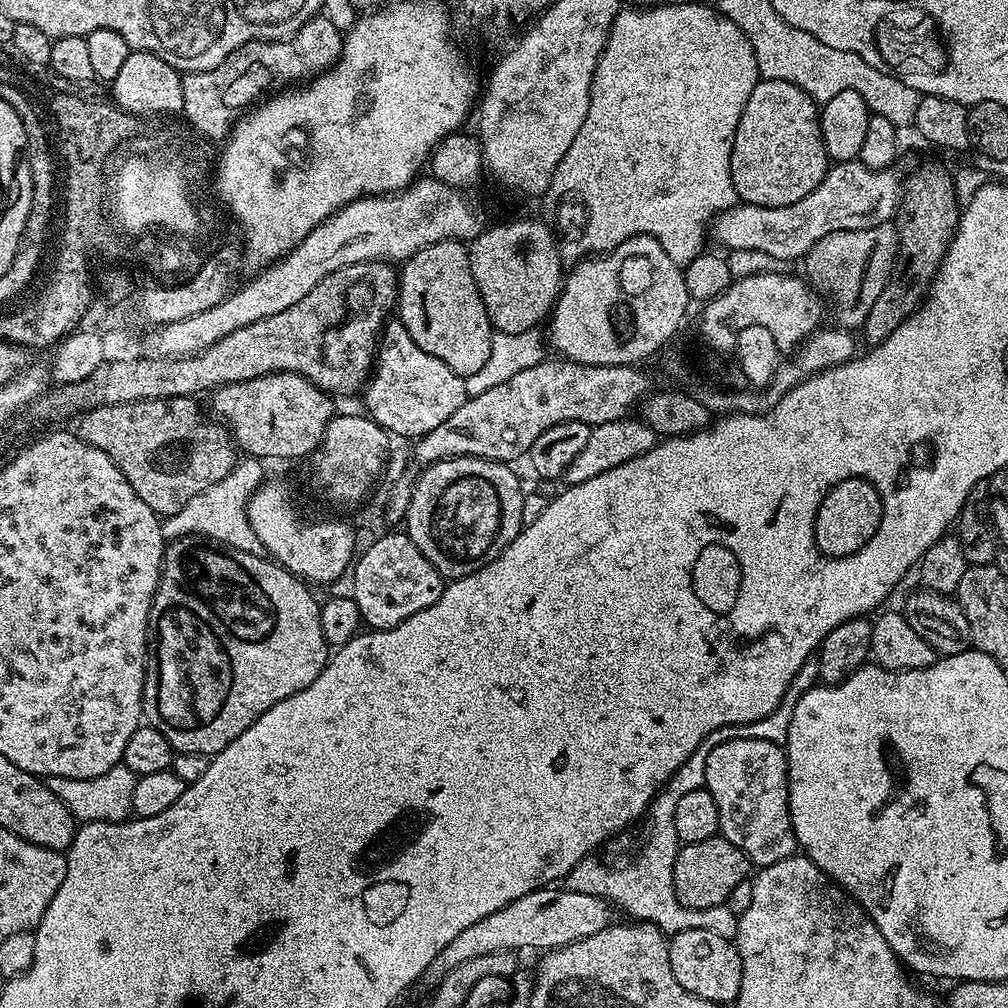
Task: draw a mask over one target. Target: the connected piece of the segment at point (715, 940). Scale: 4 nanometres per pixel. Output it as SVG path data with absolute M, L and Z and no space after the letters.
M682 930L671 933L668 942L670 954L670 970L674 970L674 979L678 981L682 990L692 990L698 998L706 998L717 1006L731 1005L736 999L738 990L742 986L742 958L738 954L735 943L729 937L718 934L714 930Z

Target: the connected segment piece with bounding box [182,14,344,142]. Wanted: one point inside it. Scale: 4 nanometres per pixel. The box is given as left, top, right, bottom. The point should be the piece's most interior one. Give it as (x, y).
(213, 100)

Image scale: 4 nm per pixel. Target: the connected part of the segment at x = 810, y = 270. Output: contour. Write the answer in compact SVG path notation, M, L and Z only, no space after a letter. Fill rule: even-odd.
M895 223L879 224L862 230L838 230L834 234L826 234L826 238L818 241L802 257L802 265L804 264L802 276L827 301L830 308L830 303L832 303L832 308L836 311L836 320L840 323L837 325L841 329L860 330L863 329L866 322L870 306L874 306L874 302L878 302L878 294L882 294L882 290L886 290L886 282L892 277L892 273L897 267L899 254L900 239L896 233Z

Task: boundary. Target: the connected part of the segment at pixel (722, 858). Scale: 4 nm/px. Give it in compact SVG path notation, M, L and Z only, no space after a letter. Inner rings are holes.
M719 834L706 838L706 842L685 844L676 854L674 862L674 890L687 908L719 908L727 905L730 893L738 882L749 879L748 856L734 842Z

